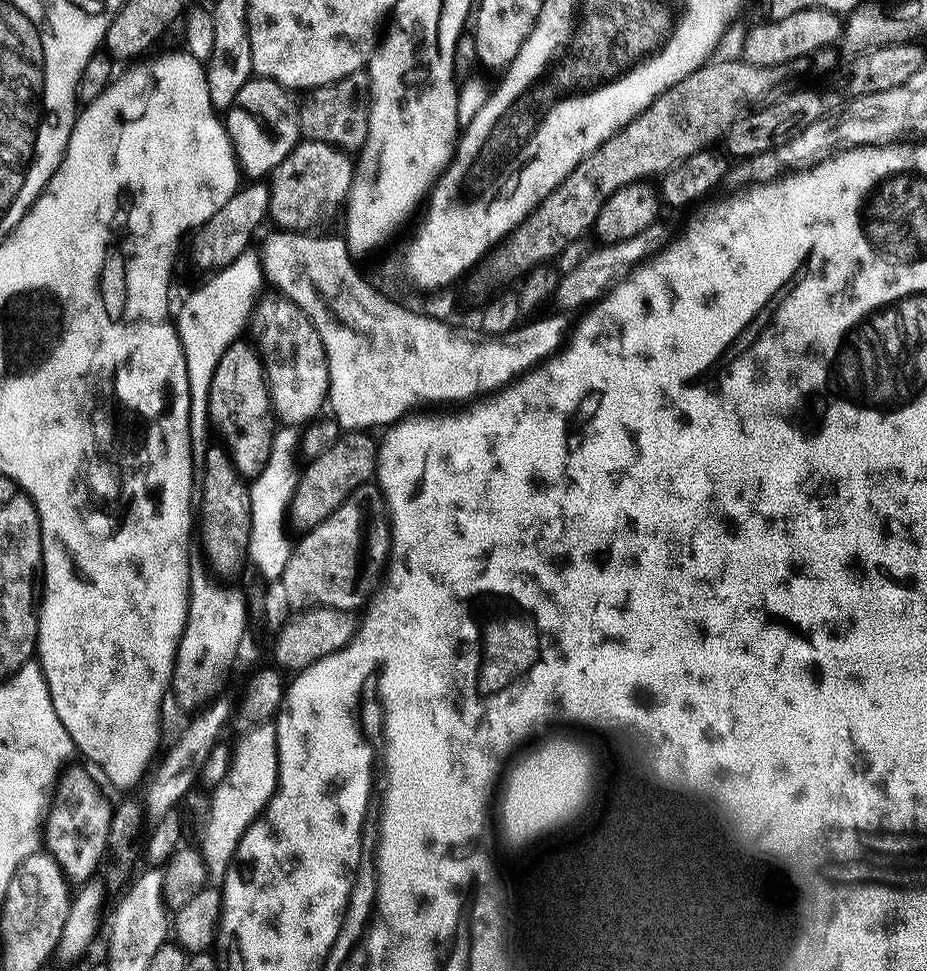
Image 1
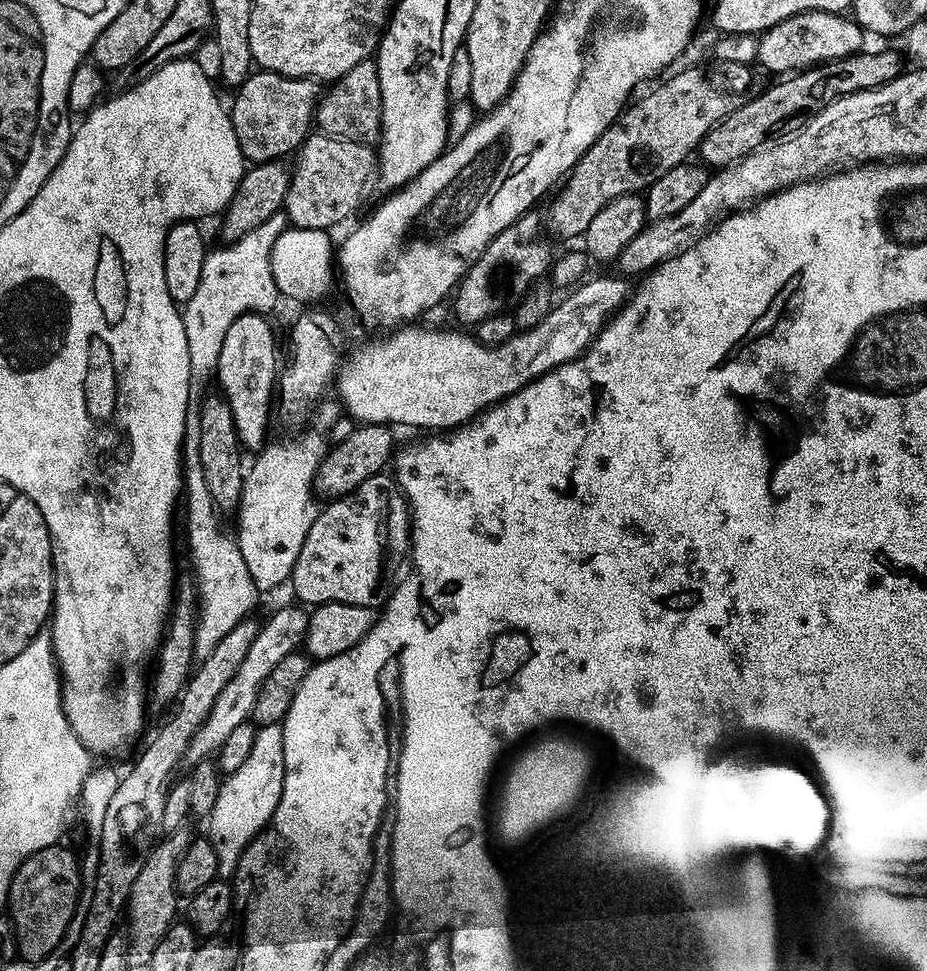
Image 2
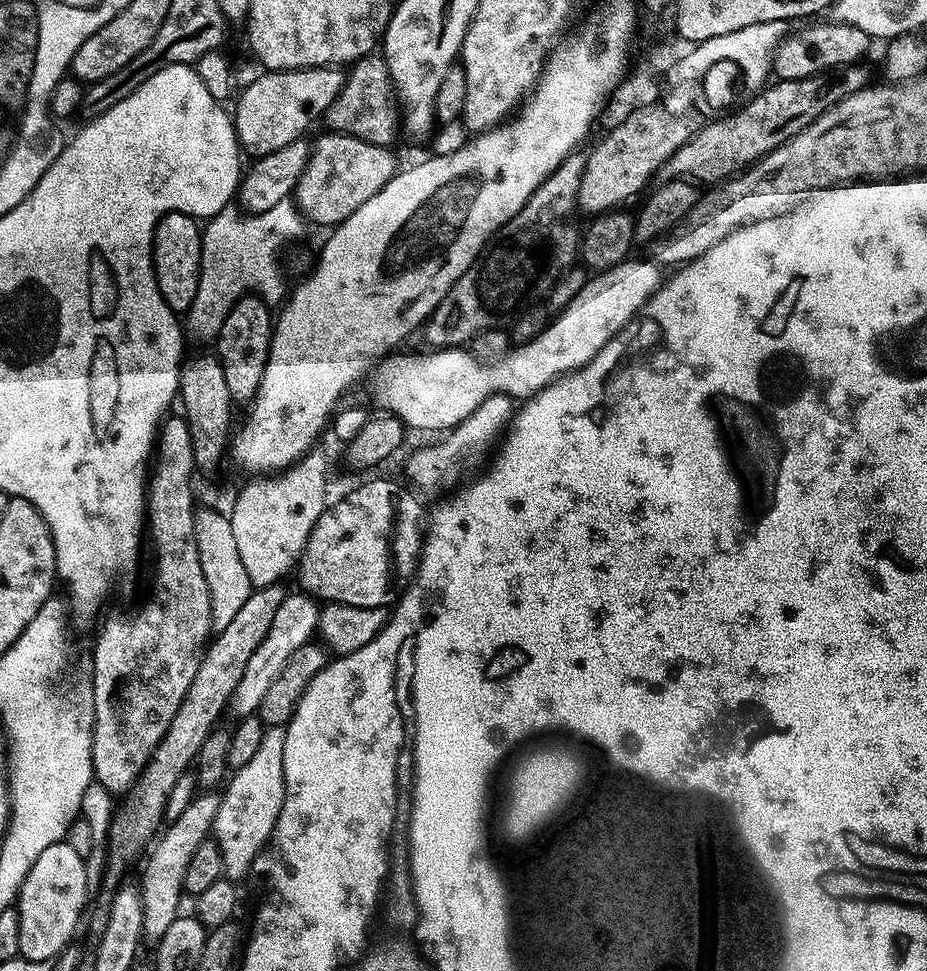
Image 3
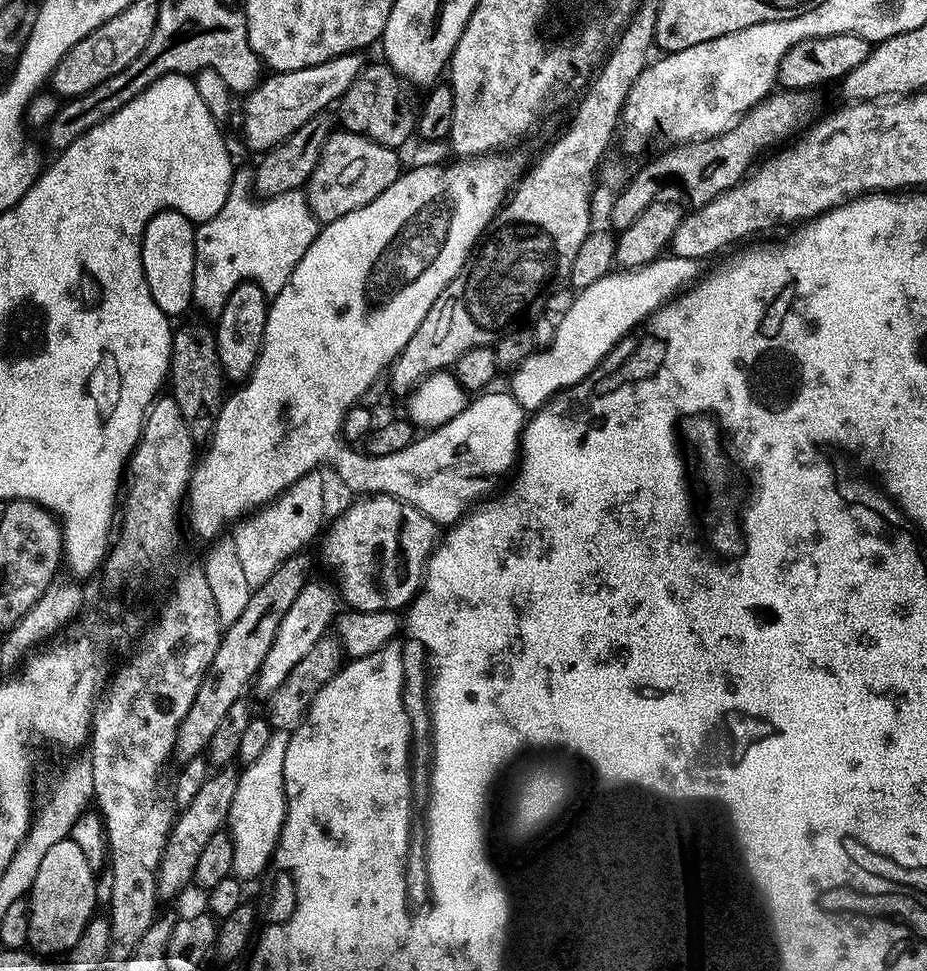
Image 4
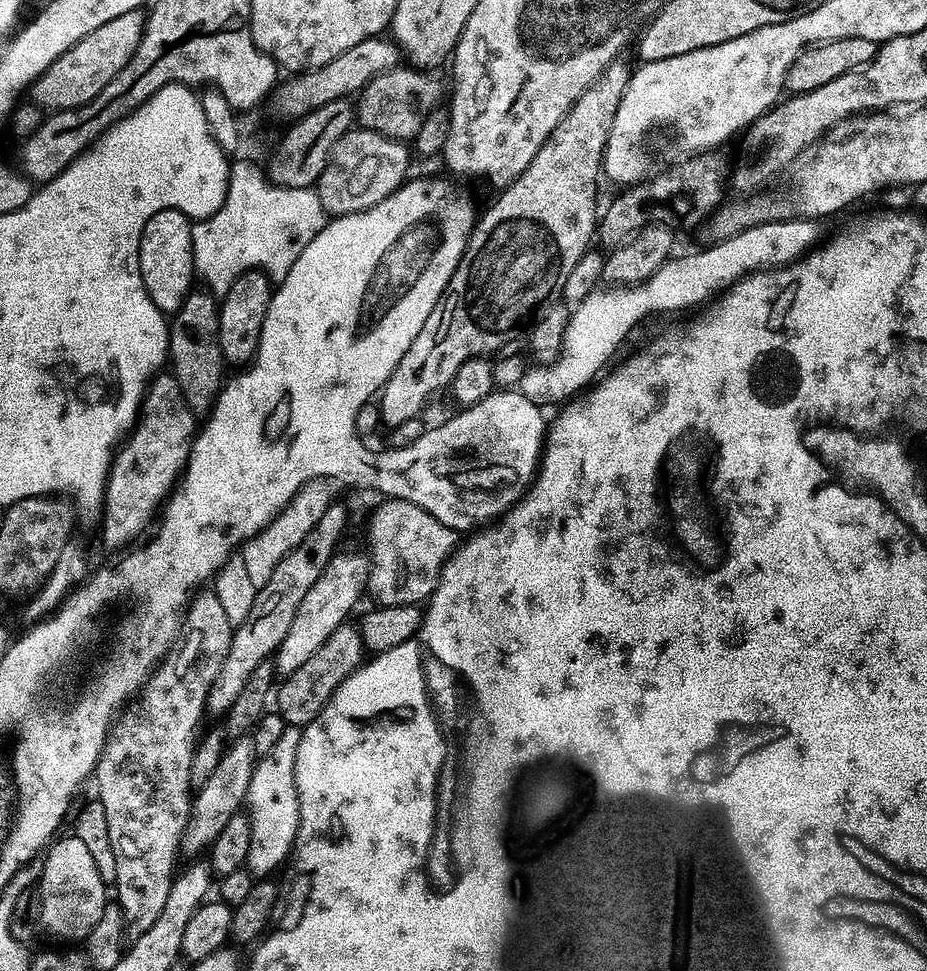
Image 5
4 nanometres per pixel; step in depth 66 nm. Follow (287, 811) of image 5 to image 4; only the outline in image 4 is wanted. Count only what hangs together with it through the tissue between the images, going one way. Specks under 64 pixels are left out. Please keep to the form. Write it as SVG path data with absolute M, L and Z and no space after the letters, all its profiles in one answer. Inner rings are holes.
M273 731L268 743L266 762L245 764L236 777L234 800L230 802L226 831L232 837L232 876L241 882L254 879L267 864L269 867L280 842L280 831L288 809L288 799L284 796L288 737L287 731Z

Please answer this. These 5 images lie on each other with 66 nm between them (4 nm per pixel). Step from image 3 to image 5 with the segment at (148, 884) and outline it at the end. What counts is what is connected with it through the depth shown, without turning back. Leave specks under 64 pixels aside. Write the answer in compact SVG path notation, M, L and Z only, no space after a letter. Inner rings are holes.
M251 735L239 736L225 747L214 774L206 778L206 782L199 785L198 791L192 798L192 813L186 822L186 830L180 839L180 851L188 858L196 858L200 851L211 849L218 834L226 830L226 822L234 818L245 807L244 798L250 786L252 771L256 769L257 762L254 742Z

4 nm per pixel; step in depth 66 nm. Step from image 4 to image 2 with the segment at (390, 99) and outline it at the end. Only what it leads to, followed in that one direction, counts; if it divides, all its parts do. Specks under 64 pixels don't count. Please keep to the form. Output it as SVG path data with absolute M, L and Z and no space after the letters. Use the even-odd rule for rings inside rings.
M369 58L354 66L354 70L340 77L329 88L332 89L329 92L327 89L316 105L315 127L330 138L369 146L375 145L380 139L382 118L382 90L378 82L375 59Z

